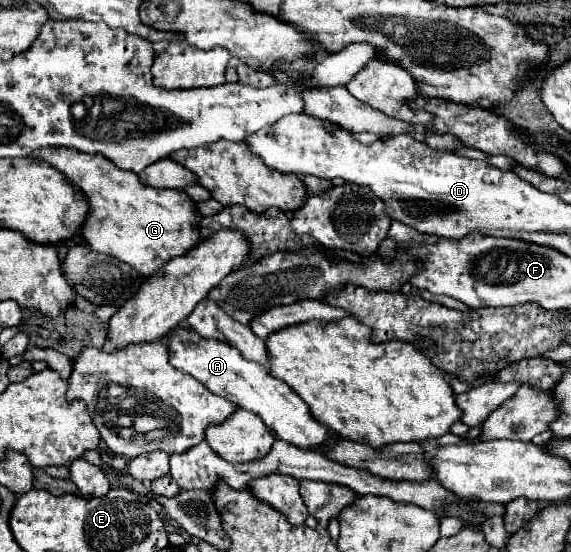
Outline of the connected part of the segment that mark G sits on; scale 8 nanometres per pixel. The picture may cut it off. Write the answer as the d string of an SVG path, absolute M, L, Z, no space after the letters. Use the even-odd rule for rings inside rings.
M35 150L35 156L61 170L75 186L79 186L89 200L91 214L83 224L81 236L91 250L115 256L129 264L141 276L157 274L157 270L171 258L185 254L199 242L197 206L179 190L155 190L143 184L137 174L119 170L99 154L79 154L77 150Z

